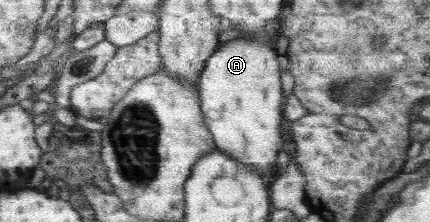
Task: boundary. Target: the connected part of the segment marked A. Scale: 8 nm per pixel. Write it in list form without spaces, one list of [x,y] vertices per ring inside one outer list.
[[[258,35],[254,38],[237,38],[223,44],[210,58],[207,58],[197,86],[201,98],[202,116],[217,148],[225,156],[231,156],[233,160],[239,160],[241,164],[253,167],[253,172],[257,172],[270,183],[277,175],[275,167],[277,154],[283,146],[281,122],[284,120],[286,97],[283,95],[279,79],[277,52],[268,46],[268,39],[267,35]]]

